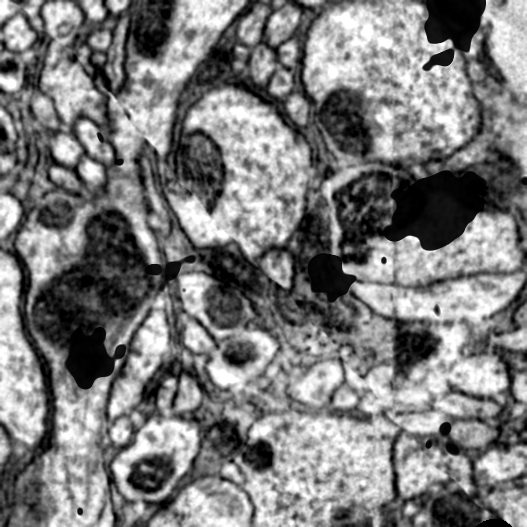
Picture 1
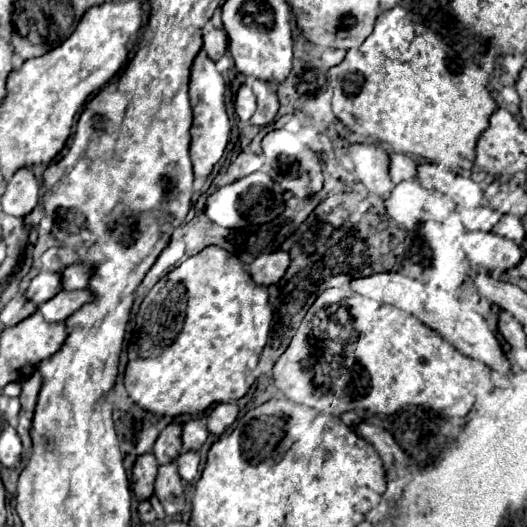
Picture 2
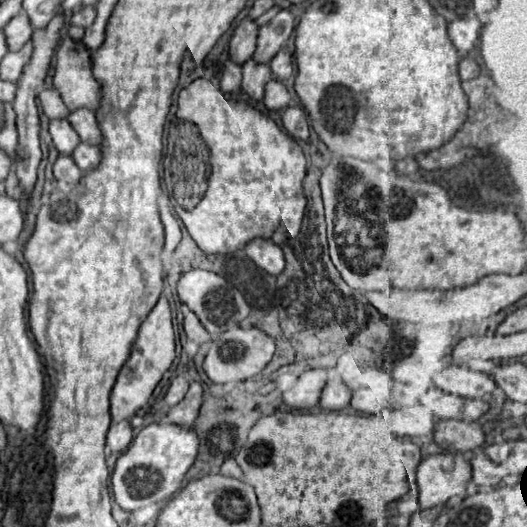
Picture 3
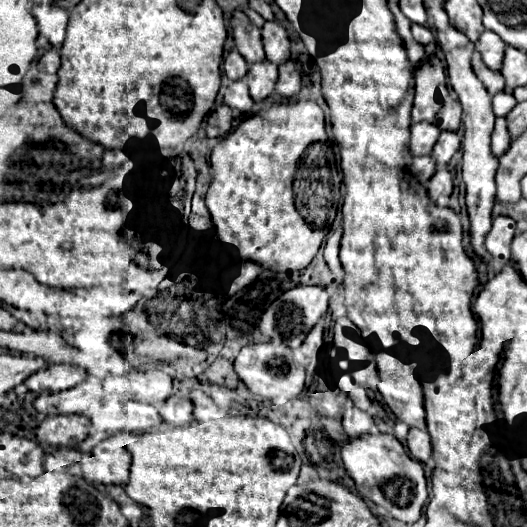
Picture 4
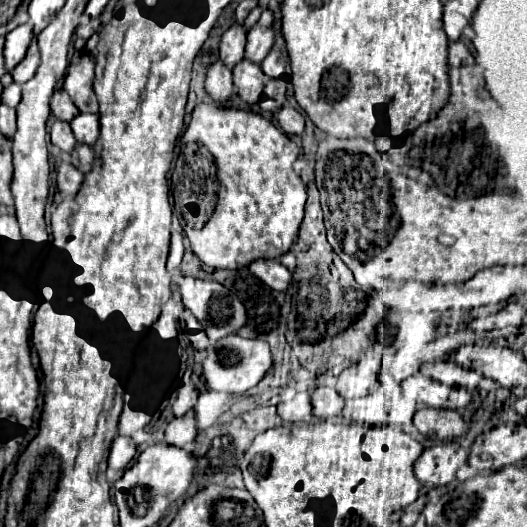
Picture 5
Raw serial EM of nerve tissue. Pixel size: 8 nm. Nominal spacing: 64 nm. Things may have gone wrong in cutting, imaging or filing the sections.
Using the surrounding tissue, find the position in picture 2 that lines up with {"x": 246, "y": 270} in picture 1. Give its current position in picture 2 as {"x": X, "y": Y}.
{"x": 264, "y": 247}

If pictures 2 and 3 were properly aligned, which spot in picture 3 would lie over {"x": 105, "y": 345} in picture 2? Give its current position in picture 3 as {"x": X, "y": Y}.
{"x": 146, "y": 113}

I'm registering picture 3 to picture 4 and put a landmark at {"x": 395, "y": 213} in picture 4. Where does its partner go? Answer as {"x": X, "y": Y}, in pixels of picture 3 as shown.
{"x": 109, "y": 196}

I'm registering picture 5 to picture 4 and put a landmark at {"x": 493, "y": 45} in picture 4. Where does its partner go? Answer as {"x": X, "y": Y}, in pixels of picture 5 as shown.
{"x": 17, "y": 39}

